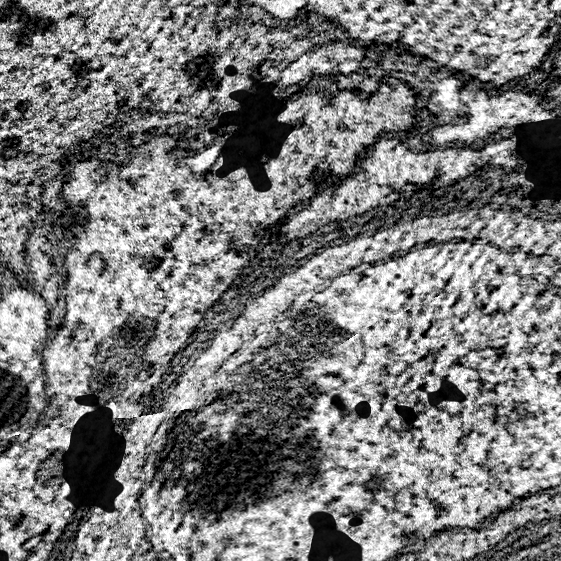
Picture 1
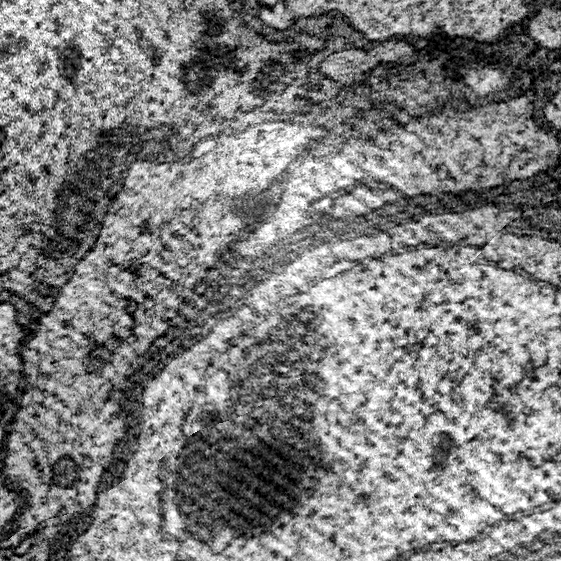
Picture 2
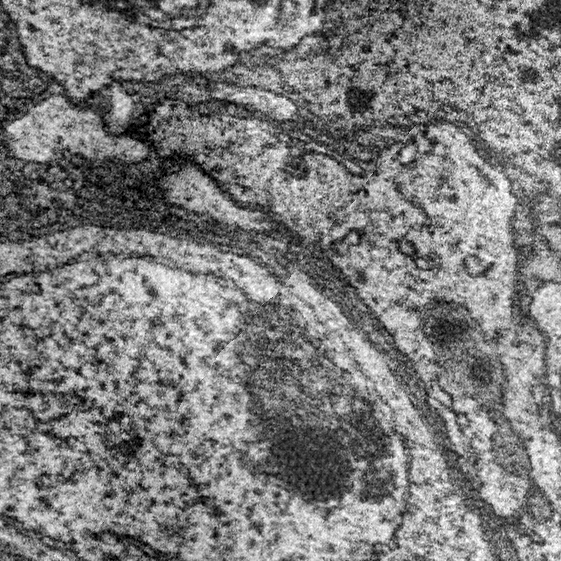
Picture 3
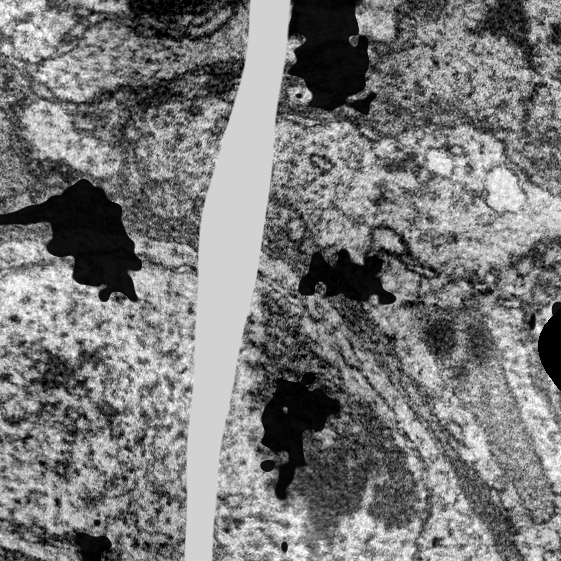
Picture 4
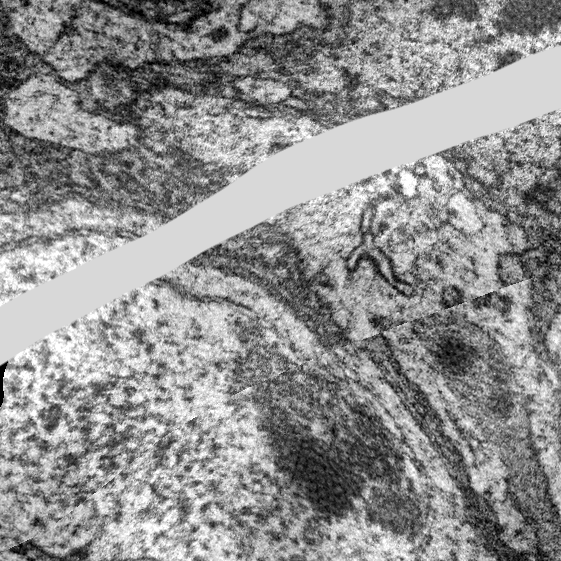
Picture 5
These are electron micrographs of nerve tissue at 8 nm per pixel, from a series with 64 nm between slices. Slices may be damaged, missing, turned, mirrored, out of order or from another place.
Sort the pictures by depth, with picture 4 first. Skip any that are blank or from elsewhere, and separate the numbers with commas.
4, 5, 3, 1, 2

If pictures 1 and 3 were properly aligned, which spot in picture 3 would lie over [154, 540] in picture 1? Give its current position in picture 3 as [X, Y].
[388, 527]

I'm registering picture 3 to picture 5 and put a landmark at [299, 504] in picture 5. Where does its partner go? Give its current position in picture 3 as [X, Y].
[283, 496]

